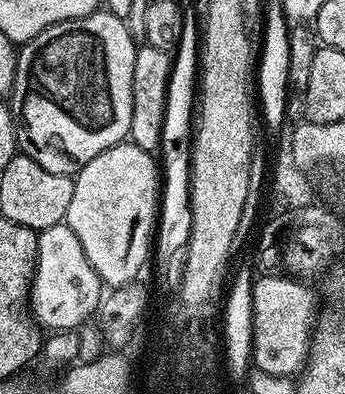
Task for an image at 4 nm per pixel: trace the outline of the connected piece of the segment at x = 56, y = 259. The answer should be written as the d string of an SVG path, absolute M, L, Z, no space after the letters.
M66 224L51 226L38 234L36 274L30 291L30 313L45 331L75 331L88 317L99 311L102 301L102 283L94 272L78 236Z

